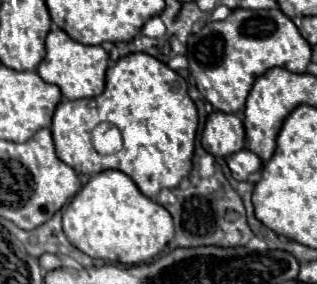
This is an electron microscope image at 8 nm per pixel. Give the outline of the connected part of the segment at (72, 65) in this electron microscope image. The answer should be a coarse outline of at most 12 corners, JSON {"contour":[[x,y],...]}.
{"contour":[[50,30],[36,72],[68,100],[104,90],[108,54]]}

